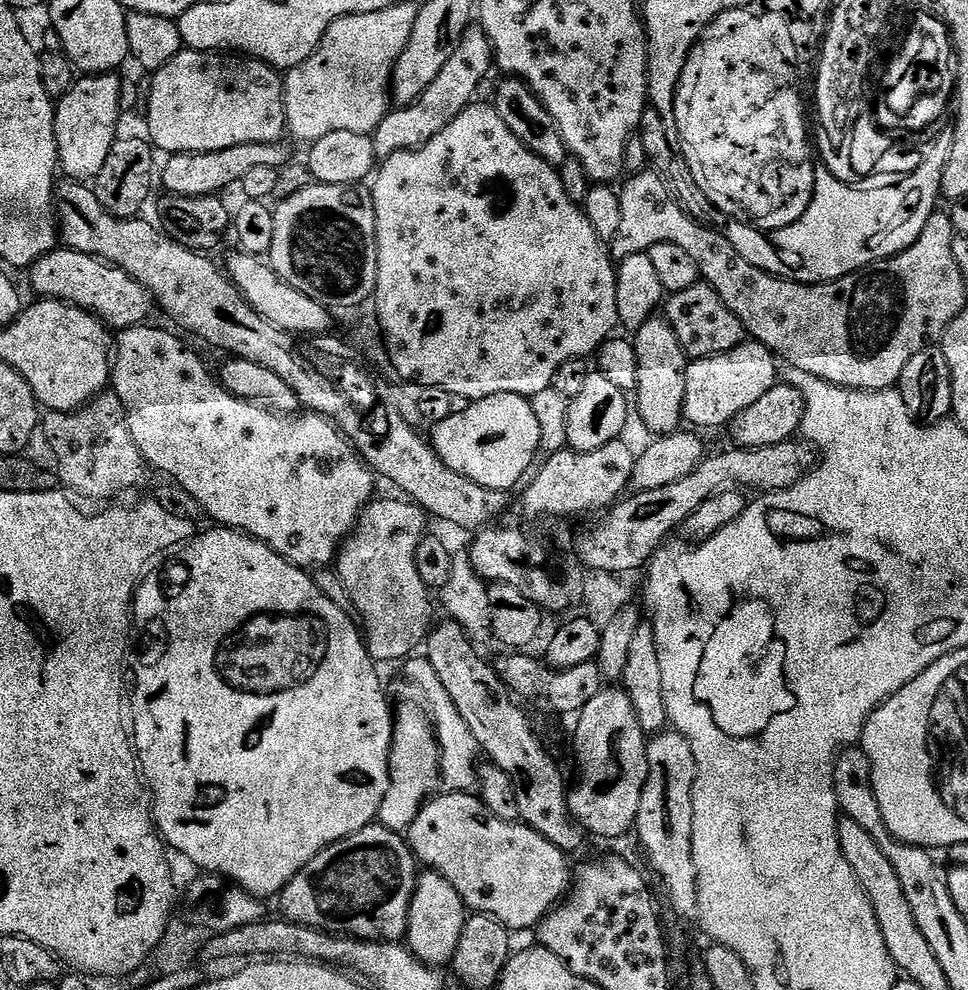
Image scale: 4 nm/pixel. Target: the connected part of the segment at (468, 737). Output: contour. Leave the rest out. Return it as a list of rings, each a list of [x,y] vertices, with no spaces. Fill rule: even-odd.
[[[416,654],[403,661],[402,668],[404,668],[404,676],[408,679],[409,686],[420,695],[421,702],[419,701],[419,703],[426,709],[427,715],[435,727],[436,741],[440,743],[439,783],[442,785],[443,791],[469,791],[477,783],[478,761],[481,759],[482,753],[474,734],[470,734],[470,726],[466,726],[466,718],[462,718],[462,714],[458,714],[458,706],[454,706],[450,694],[446,694],[446,686],[442,686],[438,674],[434,674],[434,666],[430,666],[430,662],[423,655]]]

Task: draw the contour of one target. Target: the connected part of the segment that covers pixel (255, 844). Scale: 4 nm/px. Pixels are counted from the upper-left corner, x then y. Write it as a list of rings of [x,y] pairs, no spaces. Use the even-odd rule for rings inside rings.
[[[212,526],[209,532],[199,536],[200,533],[179,549],[180,560],[157,572],[149,571],[134,593],[134,628],[138,635],[132,660],[130,656],[130,736],[142,779],[150,793],[156,831],[165,845],[188,855],[197,869],[215,874],[251,896],[275,897],[318,853],[367,828],[379,817],[382,798],[386,798],[388,789],[394,708],[384,697],[377,665],[368,654],[361,629],[349,613],[334,606],[318,590],[315,579],[305,569],[282,558],[261,540],[234,528]]]

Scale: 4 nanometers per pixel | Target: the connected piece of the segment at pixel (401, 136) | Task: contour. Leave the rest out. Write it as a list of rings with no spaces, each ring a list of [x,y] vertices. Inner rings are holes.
[[[470,26],[458,42],[454,54],[450,54],[450,62],[442,66],[438,78],[426,86],[424,93],[413,104],[389,111],[384,121],[371,133],[377,161],[383,162],[399,152],[420,148],[430,142],[434,134],[442,134],[442,130],[446,130],[446,126],[450,126],[450,122],[454,122],[454,118],[458,118],[458,114],[462,114],[462,110],[473,103],[475,96],[472,95],[479,90],[480,83],[493,68],[492,44],[486,38],[483,28]]]

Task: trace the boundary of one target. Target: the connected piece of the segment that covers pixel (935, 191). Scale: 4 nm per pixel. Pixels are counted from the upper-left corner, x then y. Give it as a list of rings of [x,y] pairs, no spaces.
[[[676,155],[674,162],[670,162],[670,170],[666,176],[676,199],[692,219],[706,228],[723,232],[726,242],[730,242],[730,246],[734,246],[734,250],[738,250],[738,254],[742,254],[742,258],[746,258],[750,266],[771,276],[777,276],[779,280],[792,280],[795,284],[826,284],[829,280],[841,280],[843,276],[848,276],[859,268],[866,268],[879,260],[889,260],[892,256],[906,251],[916,241],[918,234],[922,234],[922,226],[926,226],[932,213],[937,211],[936,199],[939,201],[942,196],[940,179],[936,174],[923,174],[909,179],[884,176],[888,184],[880,184],[880,188],[874,188],[873,191],[862,189],[861,192],[854,192],[845,185],[845,180],[838,178],[838,170],[821,163],[816,168],[816,189],[812,195],[816,204],[810,202],[812,212],[806,210],[808,216],[802,214],[798,222],[785,228],[762,232],[743,220],[733,219],[725,212],[719,212],[710,202],[708,195],[700,189],[698,182],[694,182],[694,174],[690,174],[690,166],[684,156]]]

